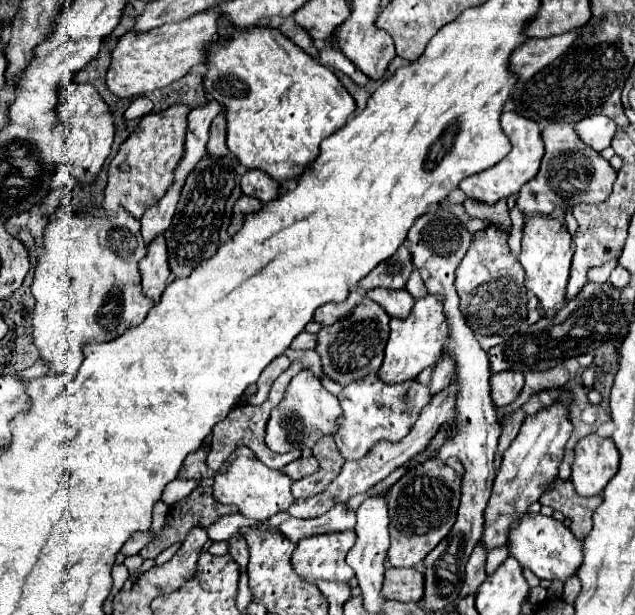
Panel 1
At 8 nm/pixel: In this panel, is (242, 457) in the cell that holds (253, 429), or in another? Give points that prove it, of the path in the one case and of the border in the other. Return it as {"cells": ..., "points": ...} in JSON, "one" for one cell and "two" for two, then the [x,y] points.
{"cells":"two","points":[[215,471],[219,470],[223,466],[224,461],[241,446],[250,448],[267,468],[282,471]]}

